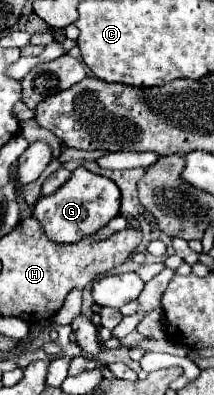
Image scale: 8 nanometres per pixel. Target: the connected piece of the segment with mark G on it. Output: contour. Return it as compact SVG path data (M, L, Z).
M77 167L59 191L55 191L49 197L41 197L33 207L33 217L41 223L47 237L55 243L75 243L103 225L107 225L117 213L121 205L121 193L119 187L101 175L95 175L83 167Z

